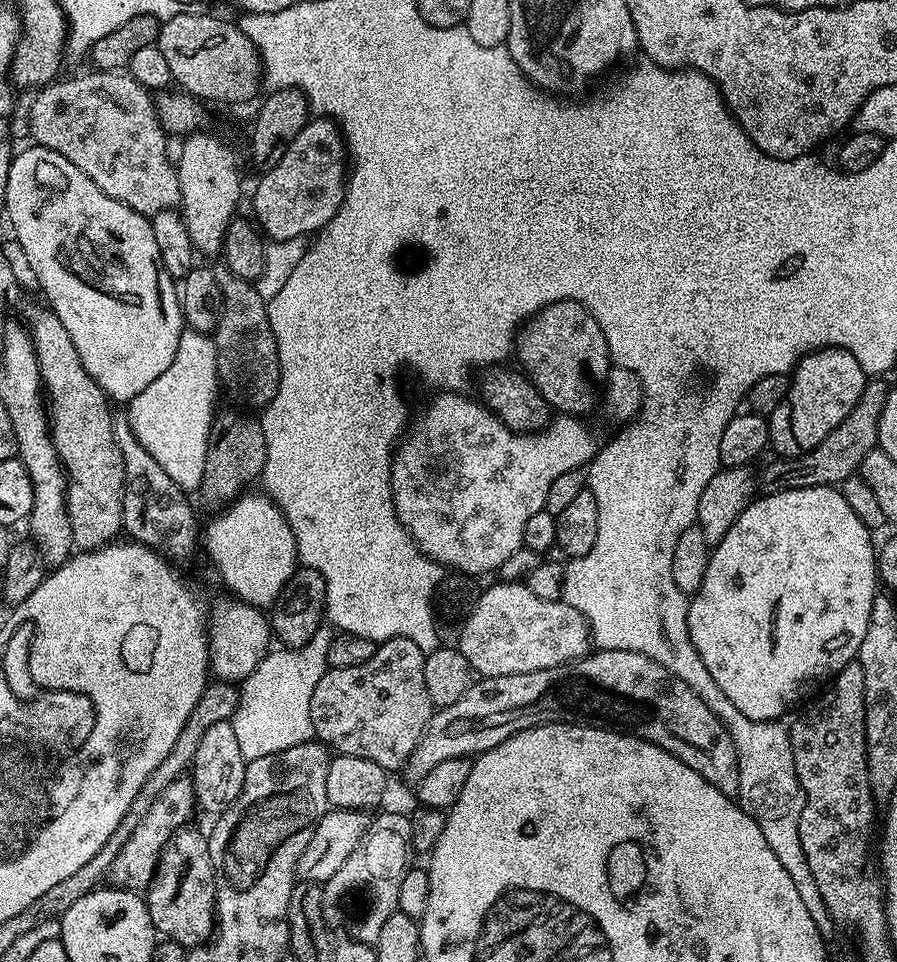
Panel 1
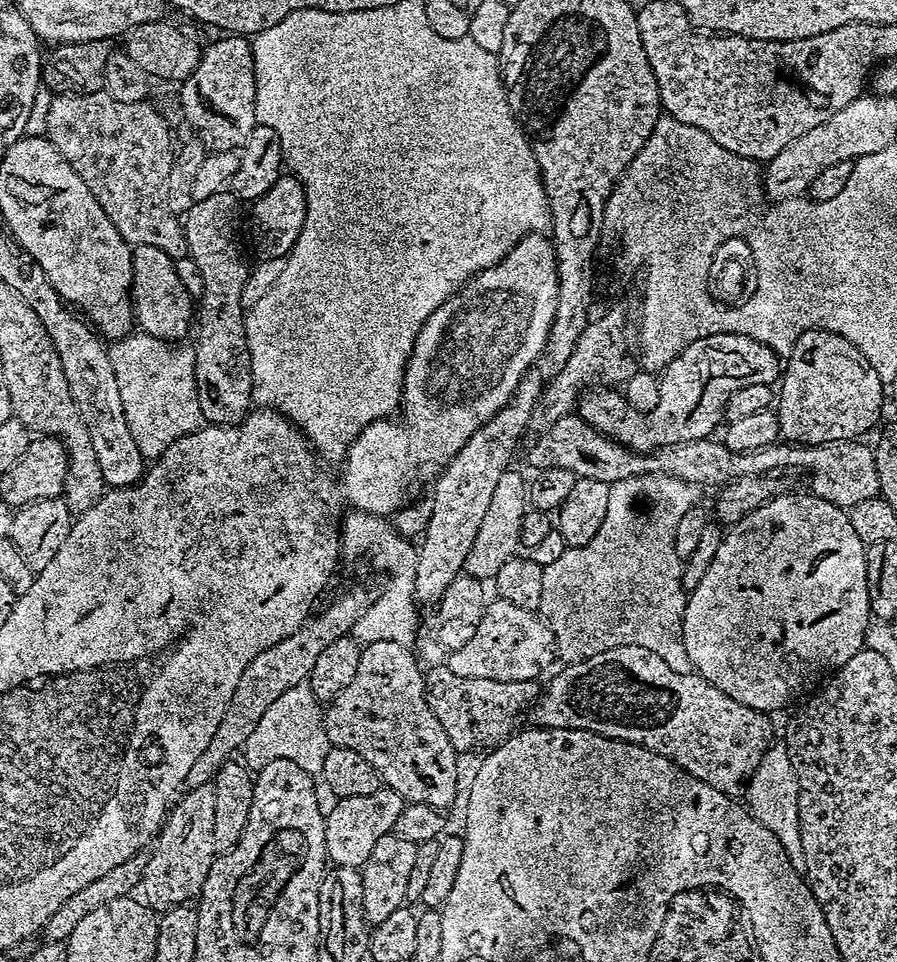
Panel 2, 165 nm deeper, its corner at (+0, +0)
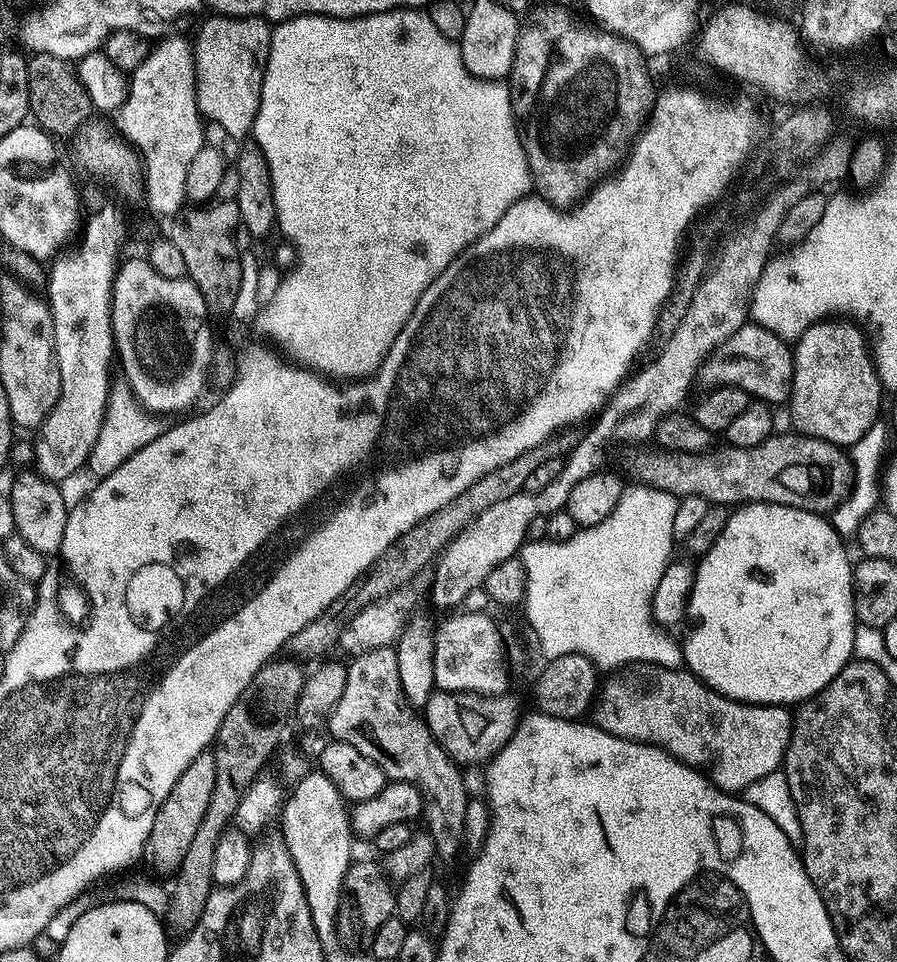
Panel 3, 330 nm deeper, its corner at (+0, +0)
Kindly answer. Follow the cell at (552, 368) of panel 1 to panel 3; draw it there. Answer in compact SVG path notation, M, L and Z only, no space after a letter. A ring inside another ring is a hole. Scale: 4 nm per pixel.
M749 322L743 324L730 339L704 364L702 380L708 386L729 384L741 388L749 397L769 406L787 405L792 398L796 371L792 365L793 349L769 328Z

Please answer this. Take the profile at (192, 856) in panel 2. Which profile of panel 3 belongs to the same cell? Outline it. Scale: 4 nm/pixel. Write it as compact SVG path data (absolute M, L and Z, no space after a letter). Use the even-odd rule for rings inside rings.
M211 751L198 754L186 770L182 770L182 778L174 782L174 790L166 794L166 802L158 810L154 818L154 830L150 830L147 847L165 864L175 869L182 862L186 850L190 850L190 842L194 834L198 834L198 826L202 826L202 818L206 818L206 806L210 802L210 794L214 791L214 766L216 757Z

